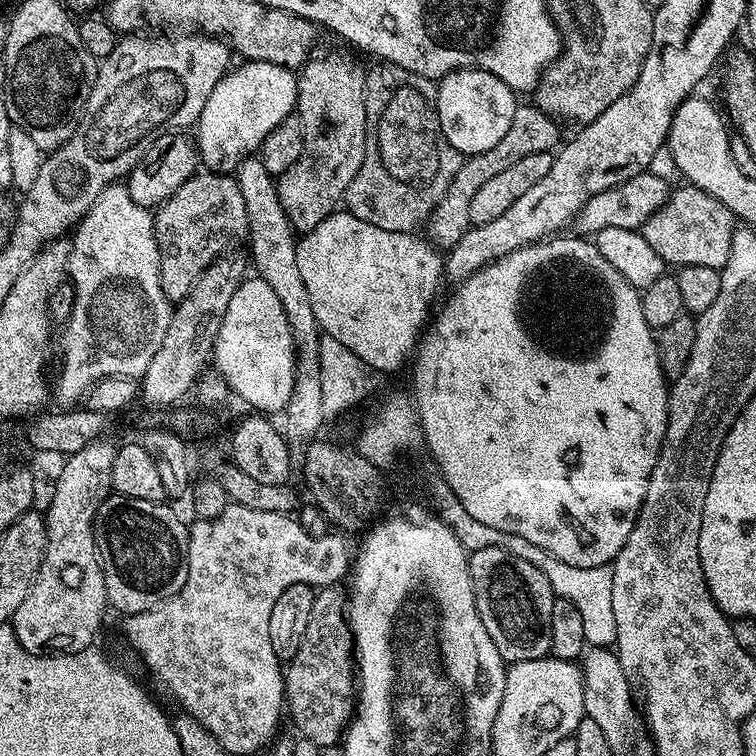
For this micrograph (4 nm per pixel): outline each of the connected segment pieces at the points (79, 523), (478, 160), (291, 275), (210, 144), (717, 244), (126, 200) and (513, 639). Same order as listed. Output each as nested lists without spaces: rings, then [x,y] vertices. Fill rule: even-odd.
[[[111,439],[95,440],[90,442],[90,446],[82,446],[82,450],[78,450],[72,456],[67,457],[63,461],[64,465],[60,468],[60,473],[56,476],[56,485],[52,488],[52,501],[48,504],[48,512],[46,511],[46,519],[48,521],[48,541],[46,542],[46,550],[42,558],[42,566],[38,566],[38,574],[33,578],[30,586],[30,594],[26,594],[26,598],[22,598],[22,606],[18,606],[18,610],[14,610],[10,621],[14,634],[18,638],[20,645],[30,654],[35,656],[61,656],[62,654],[74,654],[78,650],[86,650],[93,647],[97,643],[96,635],[100,632],[100,627],[104,624],[104,608],[109,607],[108,595],[106,594],[106,582],[104,581],[104,571],[100,565],[100,551],[96,545],[96,515],[102,506],[102,502],[107,496],[113,495],[111,484],[111,467],[114,466],[114,458],[117,451],[117,445],[111,444]]]
[[[521,103],[514,114],[514,122],[510,122],[510,130],[506,130],[503,138],[490,150],[477,156],[467,157],[461,163],[458,174],[452,180],[452,185],[446,190],[446,194],[440,199],[427,221],[426,229],[428,228],[429,234],[432,235],[431,243],[440,250],[453,248],[469,230],[470,202],[474,199],[474,193],[486,181],[494,178],[494,174],[514,166],[514,162],[518,162],[521,158],[527,158],[530,154],[552,152],[561,143],[560,128],[561,125],[544,113],[541,108],[536,107],[535,103]]]
[[[248,154],[248,157],[234,169],[237,186],[242,190],[242,198],[246,202],[248,214],[248,234],[246,244],[252,247],[250,260],[254,265],[255,275],[264,280],[278,294],[278,302],[282,302],[282,310],[286,310],[286,322],[290,322],[290,334],[296,347],[296,381],[290,394],[290,402],[278,420],[278,427],[284,433],[284,441],[293,457],[304,455],[305,448],[317,439],[320,427],[326,421],[326,413],[322,406],[322,366],[320,365],[320,337],[322,335],[318,319],[310,306],[310,297],[306,285],[302,282],[298,271],[295,250],[297,237],[294,235],[292,223],[284,213],[280,201],[280,189],[277,181],[262,166],[259,155]]]
[[[262,60],[241,63],[241,68],[233,67],[228,75],[222,77],[218,86],[210,90],[210,98],[206,98],[206,106],[202,110],[200,119],[194,125],[194,139],[201,161],[216,160],[220,156],[220,124],[240,124],[236,128],[236,140],[245,144],[248,150],[259,149],[260,144],[287,116],[293,115],[296,103],[296,76],[293,69],[283,68],[277,64],[269,64]]]
[[[685,183],[684,188],[673,187],[668,201],[644,223],[642,229],[646,242],[661,256],[665,265],[710,266],[717,270],[726,266],[730,258],[730,238],[738,226],[732,212],[702,189]]]
[[[123,183],[108,184],[106,190],[102,190],[102,194],[98,194],[98,198],[92,203],[90,210],[81,218],[80,223],[75,226],[74,234],[76,234],[76,237],[71,237],[70,240],[72,254],[68,259],[68,274],[70,283],[76,289],[76,301],[74,302],[73,312],[63,325],[64,369],[61,370],[56,384],[54,380],[54,396],[55,399],[57,396],[60,400],[76,400],[72,402],[80,402],[87,397],[93,384],[96,384],[106,376],[130,376],[133,378],[143,376],[146,366],[150,366],[154,353],[158,351],[158,345],[162,342],[162,338],[166,338],[166,330],[170,327],[174,304],[173,301],[166,298],[166,294],[162,290],[162,282],[160,281],[160,247],[156,241],[156,222],[153,213],[147,208],[138,206],[138,202],[134,202],[134,198],[130,198],[128,189]]]
[[[496,548],[472,552],[468,569],[474,586],[476,612],[482,618],[482,626],[486,626],[486,634],[494,638],[500,657],[506,662],[515,662],[549,655],[550,613],[554,611],[557,597],[542,570]]]

